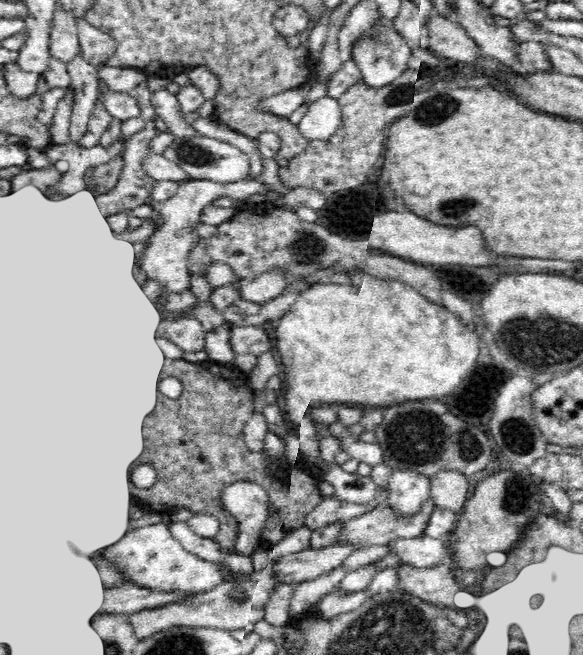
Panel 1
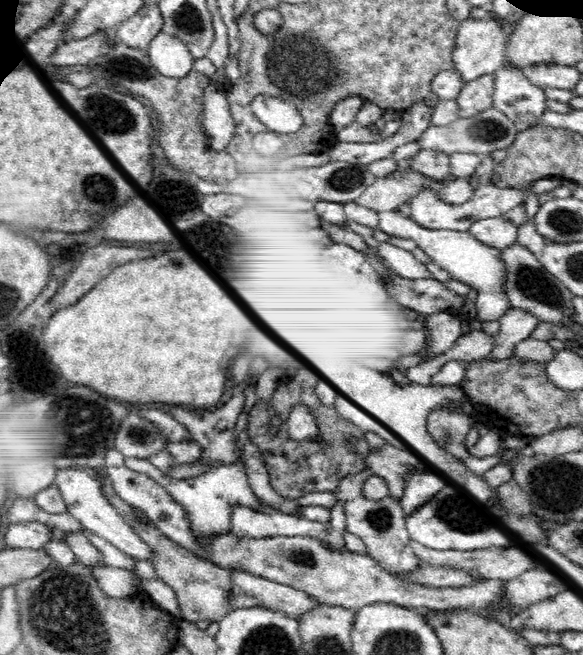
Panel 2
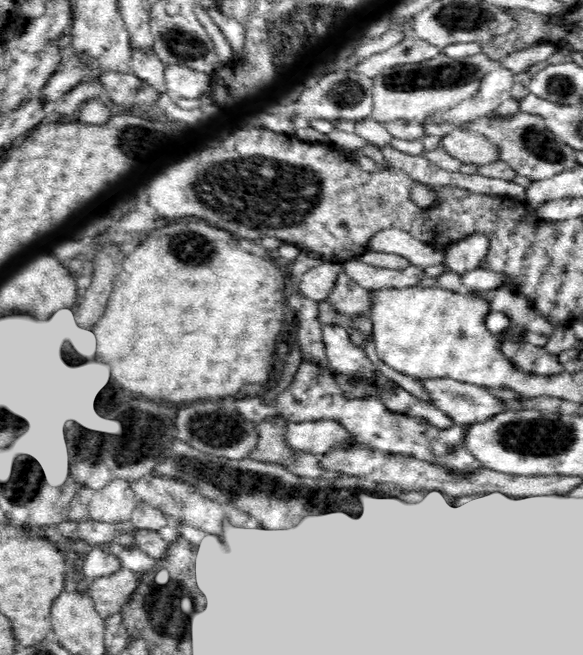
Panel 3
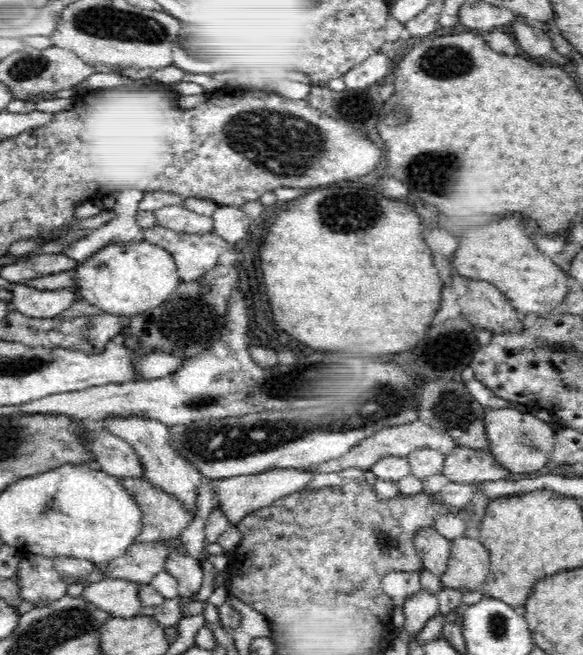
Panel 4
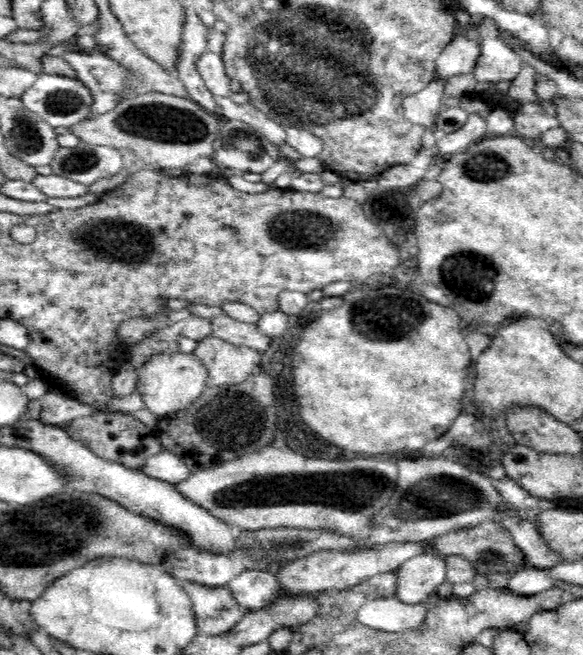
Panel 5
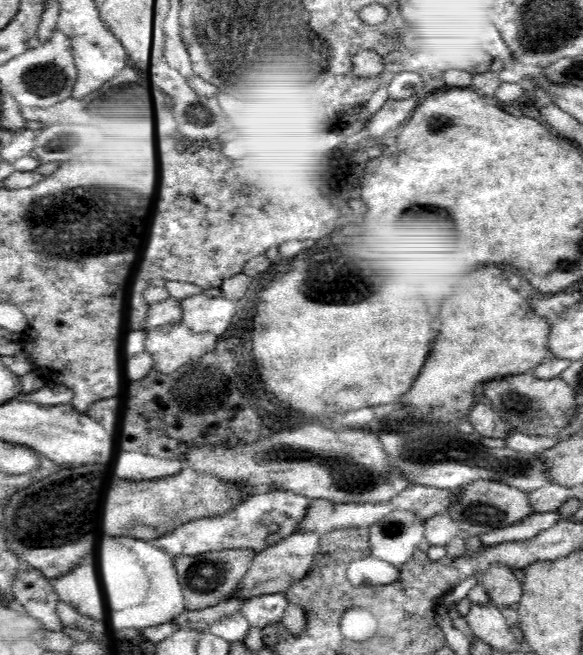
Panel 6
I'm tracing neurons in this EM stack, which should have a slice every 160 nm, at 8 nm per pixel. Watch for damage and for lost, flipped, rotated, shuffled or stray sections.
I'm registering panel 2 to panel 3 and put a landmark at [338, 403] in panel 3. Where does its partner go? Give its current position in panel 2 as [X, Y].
[280, 445]

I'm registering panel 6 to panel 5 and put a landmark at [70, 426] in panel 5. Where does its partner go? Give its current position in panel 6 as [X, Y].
[73, 407]

